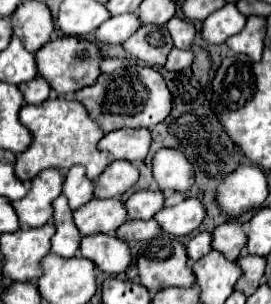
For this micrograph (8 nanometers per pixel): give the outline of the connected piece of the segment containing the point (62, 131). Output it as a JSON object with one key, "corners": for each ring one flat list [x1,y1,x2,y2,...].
{"corners":[[56,97,40,105,24,105,20,111,20,121,32,131,34,137,30,149,20,153,16,161,16,175,24,183,30,183,42,169,70,169,72,165,84,165,86,175,90,179,98,179,98,175,110,165,110,155,96,147,104,137,100,123,94,121,88,109,76,99]]}

